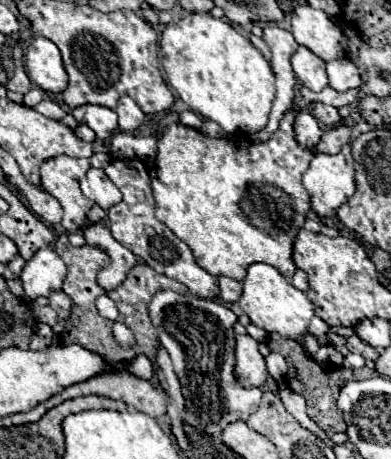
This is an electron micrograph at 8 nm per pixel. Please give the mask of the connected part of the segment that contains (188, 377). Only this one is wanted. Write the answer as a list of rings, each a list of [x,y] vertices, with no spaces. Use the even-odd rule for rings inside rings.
[[[163,290],[159,292],[151,306],[149,306],[149,314],[151,314],[151,322],[157,330],[159,342],[163,348],[167,348],[167,352],[171,354],[173,366],[175,366],[175,374],[181,382],[181,392],[185,398],[185,422],[209,436],[213,434],[221,434],[223,428],[231,422],[237,420],[247,420],[261,402],[263,392],[259,388],[243,388],[237,384],[235,376],[233,376],[233,366],[235,366],[235,332],[233,332],[233,324],[237,322],[237,316],[213,302],[213,300],[203,300],[195,294],[177,294],[171,290]]]

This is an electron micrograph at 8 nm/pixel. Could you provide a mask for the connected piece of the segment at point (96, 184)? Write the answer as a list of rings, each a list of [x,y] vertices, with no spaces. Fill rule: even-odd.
[[[89,168],[87,172],[87,186],[91,190],[91,200],[99,204],[103,210],[109,210],[111,206],[121,202],[119,188],[107,178],[107,174],[99,168]]]

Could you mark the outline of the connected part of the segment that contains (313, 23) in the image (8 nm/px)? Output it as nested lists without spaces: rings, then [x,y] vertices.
[[[297,4],[293,10],[291,34],[325,62],[345,56],[339,22],[323,10],[313,10],[309,4]]]

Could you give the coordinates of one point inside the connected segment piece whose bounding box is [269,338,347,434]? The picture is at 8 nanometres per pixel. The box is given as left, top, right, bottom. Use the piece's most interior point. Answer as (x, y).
(320, 388)

